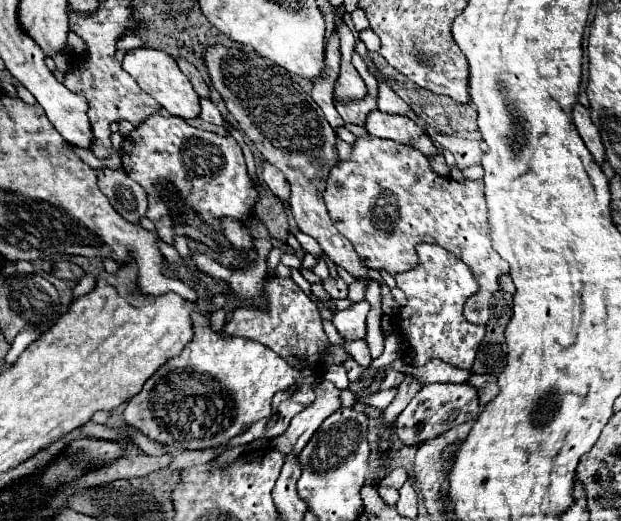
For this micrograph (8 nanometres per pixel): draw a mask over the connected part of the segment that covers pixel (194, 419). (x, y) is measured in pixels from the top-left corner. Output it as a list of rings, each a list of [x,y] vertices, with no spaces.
[[[194,313],[194,339],[186,345],[186,349],[164,363],[142,387],[138,395],[134,395],[122,413],[124,421],[132,425],[134,429],[142,431],[148,439],[174,447],[180,451],[186,449],[210,449],[226,443],[228,439],[240,435],[244,429],[254,425],[258,419],[266,419],[272,415],[272,397],[288,389],[292,385],[312,385],[316,383],[314,371],[300,371],[288,365],[280,355],[276,355],[270,347],[248,341],[242,337],[220,337],[220,333],[214,333],[210,329],[210,319],[202,317],[200,313]]]

